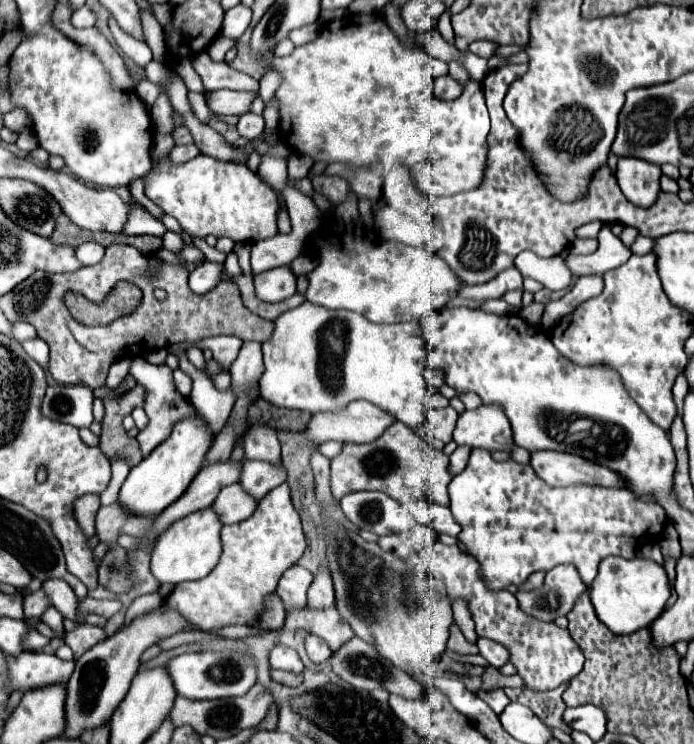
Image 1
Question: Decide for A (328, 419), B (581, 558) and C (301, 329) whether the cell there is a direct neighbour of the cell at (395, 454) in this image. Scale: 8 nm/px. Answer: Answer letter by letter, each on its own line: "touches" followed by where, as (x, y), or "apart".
A: touches (372, 440)
B: touches (447, 490)
C: touches (407, 425)

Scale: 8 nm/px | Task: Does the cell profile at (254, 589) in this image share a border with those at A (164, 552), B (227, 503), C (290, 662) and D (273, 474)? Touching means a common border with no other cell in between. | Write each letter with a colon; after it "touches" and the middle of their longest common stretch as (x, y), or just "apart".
A: touches (214, 566)
B: touches (246, 518)
C: apart
D: touches (271, 489)

